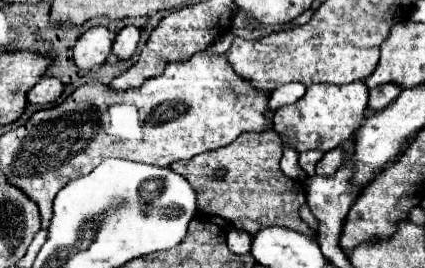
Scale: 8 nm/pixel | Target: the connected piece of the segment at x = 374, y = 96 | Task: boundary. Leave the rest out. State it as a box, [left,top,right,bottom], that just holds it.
[369,83,401,111]

